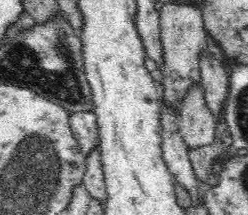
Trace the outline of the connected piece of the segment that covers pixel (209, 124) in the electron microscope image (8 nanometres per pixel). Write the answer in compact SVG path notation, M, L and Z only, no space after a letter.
M205 86L191 87L181 108L181 134L191 148L203 147L215 143L217 129L223 122L222 113L217 115L207 104Z

